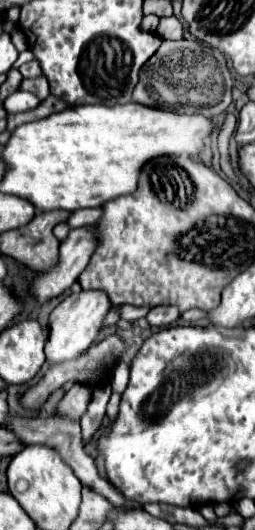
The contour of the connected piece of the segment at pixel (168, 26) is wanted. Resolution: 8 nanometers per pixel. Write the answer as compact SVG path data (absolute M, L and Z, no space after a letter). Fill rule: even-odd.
M162 18L160 20L160 26L158 26L158 34L164 38L164 40L182 40L182 34L184 34L184 26L174 18Z

